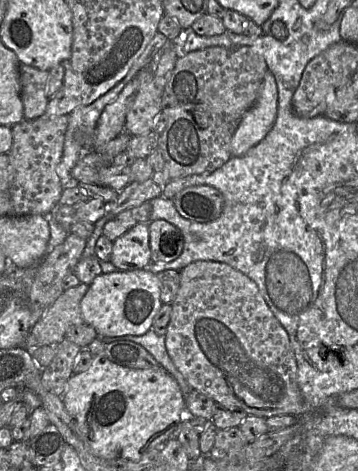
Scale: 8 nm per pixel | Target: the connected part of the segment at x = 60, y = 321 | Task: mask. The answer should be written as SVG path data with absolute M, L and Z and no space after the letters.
M79 284L64 290L31 328L25 347L32 350L42 346L56 346L64 338L69 327L84 323L80 302L89 285Z

